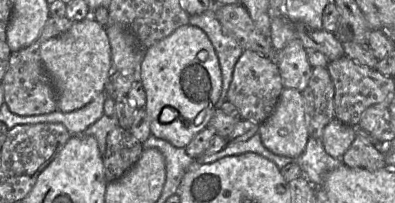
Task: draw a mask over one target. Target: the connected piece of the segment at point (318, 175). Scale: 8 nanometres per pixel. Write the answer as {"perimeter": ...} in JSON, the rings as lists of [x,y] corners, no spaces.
{"perimeter":[[[309,137],[303,153],[295,158],[303,177],[314,186],[322,186],[326,175],[342,165],[342,159],[333,158],[324,149],[321,139]]]}

